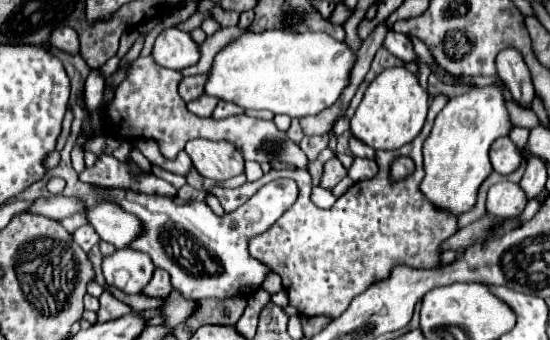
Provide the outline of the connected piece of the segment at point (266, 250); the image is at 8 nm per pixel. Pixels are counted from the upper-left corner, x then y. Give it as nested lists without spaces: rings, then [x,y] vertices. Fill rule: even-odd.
[[[436,96],[432,100],[422,132],[400,150],[378,152],[378,174],[372,180],[352,184],[330,210],[322,210],[312,204],[310,176],[308,170],[300,168],[272,170],[260,180],[246,182],[244,186],[234,190],[220,186],[208,190],[208,194],[214,194],[220,200],[226,212],[234,212],[250,198],[250,194],[258,192],[264,184],[276,178],[292,178],[298,184],[300,192],[296,202],[278,218],[272,228],[250,238],[248,250],[250,256],[266,264],[282,278],[290,306],[294,306],[300,316],[338,318],[358,294],[362,294],[376,280],[386,278],[390,268],[398,264],[412,268],[440,266],[440,244],[458,230],[456,218],[448,212],[434,210],[434,206],[426,202],[422,192],[418,192],[418,184],[424,178],[422,144],[432,130],[434,118],[446,106],[446,102],[446,96]],[[400,156],[412,158],[416,168],[410,176],[400,182],[392,182],[390,186],[390,178],[384,178],[384,162],[392,162]]]

